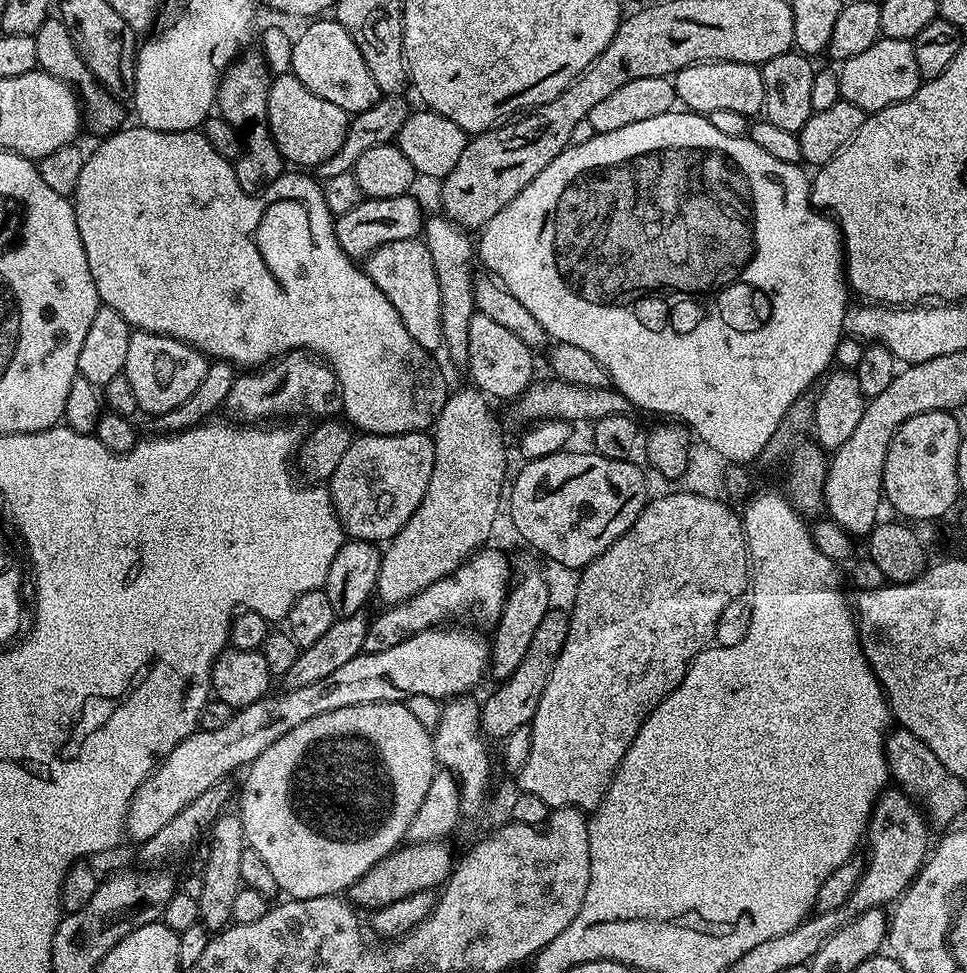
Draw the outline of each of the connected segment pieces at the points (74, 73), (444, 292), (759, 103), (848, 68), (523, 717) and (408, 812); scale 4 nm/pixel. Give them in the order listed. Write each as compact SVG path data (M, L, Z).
M50 18L42 22L42 26L36 31L35 48L38 50L39 71L49 72L54 78L64 80L76 89L82 97L82 108L86 113L86 128L99 134L111 134L120 131L125 123L124 112L120 109L121 101L110 93L105 92L96 83L92 71L86 66L86 62L80 57L80 51L76 48L76 42L72 31L64 25L59 18Z
M443 214L429 215L424 225L422 239L430 250L430 258L434 258L434 274L438 274L438 294L442 310L443 351L448 351L460 362L468 359L468 338L470 336L470 318L477 311L473 292L474 275L472 276L472 260L474 264L474 240L467 231L455 224Z
M733 60L691 64L675 73L674 83L677 101L689 112L709 114L716 110L732 110L747 118L756 118L764 111L762 74L755 64L739 64Z
M881 38L870 46L870 50L862 50L862 54L854 54L854 58L843 61L838 68L841 100L858 106L866 114L909 100L922 83L918 58L914 58L912 46L911 40Z
M550 610L546 618L538 622L530 647L522 657L522 662L518 662L518 670L514 670L514 674L510 674L510 678L506 678L499 685L500 696L492 696L488 701L480 704L480 731L485 737L493 736L497 742L503 742L510 734L514 734L514 730L531 725L534 714L538 710L538 702L542 698L542 690L546 690L546 682L554 670L554 662L558 662L562 654L569 619L567 611Z
M404 702L391 704L359 704L358 706L346 706L342 710L330 710L326 714L318 714L318 718L310 718L310 722L302 722L302 726L294 726L290 734L282 734L274 746L266 746L262 754L254 763L247 765L244 776L244 784L239 785L238 801L240 808L238 815L244 831L245 845L251 851L266 862L270 874L274 874L274 882L277 889L285 897L293 900L305 900L306 898L318 898L319 896L335 896L344 894L363 878L373 866L384 856L401 847L402 841L408 835L410 822L414 822L414 814L422 806L422 798L426 798L426 790L430 790L430 782L438 770L434 746L432 745L432 732L408 709Z

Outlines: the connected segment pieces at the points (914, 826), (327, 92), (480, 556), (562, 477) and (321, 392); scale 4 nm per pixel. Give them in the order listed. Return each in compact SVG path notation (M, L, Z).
M885 787L877 796L876 802L872 806L872 816L868 819L866 840L867 843L869 840L872 845L868 848L868 861L865 862L864 868L862 864L862 871L859 873L856 888L852 892L852 897L848 899L847 911L852 911L850 912L852 914L868 914L873 911L871 908L880 908L883 904L888 903L891 905L899 900L902 893L912 885L912 880L920 873L920 868L928 859L930 851L928 830L930 831L930 824L921 805L912 796L901 791L899 787Z
M316 18L303 26L304 33L292 41L292 75L306 86L318 98L326 98L326 102L334 102L342 111L355 114L362 110L370 110L374 102L378 102L381 93L378 82L374 82L370 70L366 67L366 58L362 58L362 50L350 38L350 34L335 18Z
M481 550L472 553L456 571L446 578L438 578L426 590L414 594L406 602L383 609L381 616L372 618L364 639L365 652L381 652L406 642L408 636L425 632L437 626L447 625L447 620L460 620L469 616L480 624L495 625L502 614L504 600L510 587L510 560L500 552Z
M595 450L570 451L521 463L520 473L510 480L506 512L512 515L517 534L530 547L537 548L532 550L545 561L553 560L564 568L582 570L630 530L647 506L650 493L641 465L611 460L599 456Z
M307 350L285 352L255 370L237 375L222 408L236 422L268 422L271 416L332 418L342 408L340 384L331 367L313 353Z

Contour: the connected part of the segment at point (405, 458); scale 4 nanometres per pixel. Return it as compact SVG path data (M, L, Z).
M427 431L389 436L357 435L342 462L338 462L338 470L334 470L330 481L332 505L345 533L354 540L391 540L402 526L406 526L406 522L410 522L410 514L418 510L418 502L422 502L426 486L430 486L430 470L434 470L434 442Z

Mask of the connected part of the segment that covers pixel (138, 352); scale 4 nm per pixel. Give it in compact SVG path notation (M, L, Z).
M136 330L130 338L130 350L126 350L126 366L122 374L134 389L139 411L154 417L182 406L201 385L209 365L209 357L186 342L175 340L173 336Z

